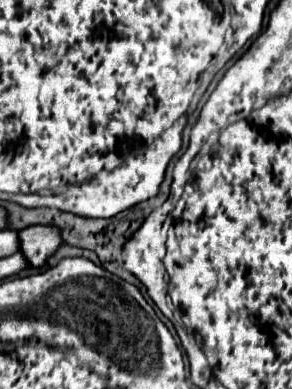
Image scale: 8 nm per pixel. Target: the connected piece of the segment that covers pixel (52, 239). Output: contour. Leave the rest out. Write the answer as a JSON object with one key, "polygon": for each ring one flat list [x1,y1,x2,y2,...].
{"polygon":[[47,226,23,228,19,232,19,238,21,238,21,252,27,256,31,266,43,266,49,260,49,256,53,256,57,248,63,244,59,228,47,228]]}

